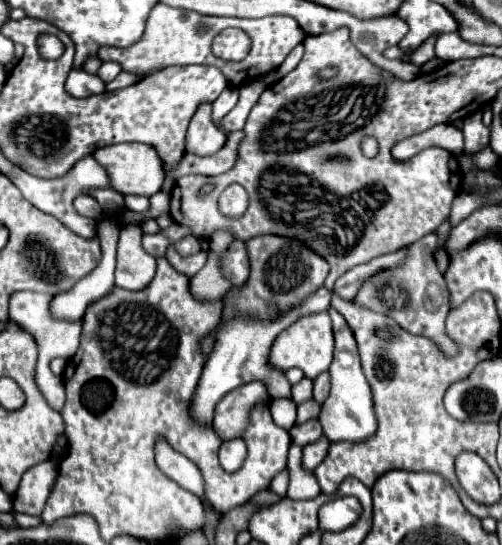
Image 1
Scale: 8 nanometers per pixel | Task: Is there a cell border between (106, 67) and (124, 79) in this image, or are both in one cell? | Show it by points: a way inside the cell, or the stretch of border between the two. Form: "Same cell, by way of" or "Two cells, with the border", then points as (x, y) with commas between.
Two cells, with the border (106, 83), (109, 83), (111, 82), (111, 80), (114, 80), (122, 71)

